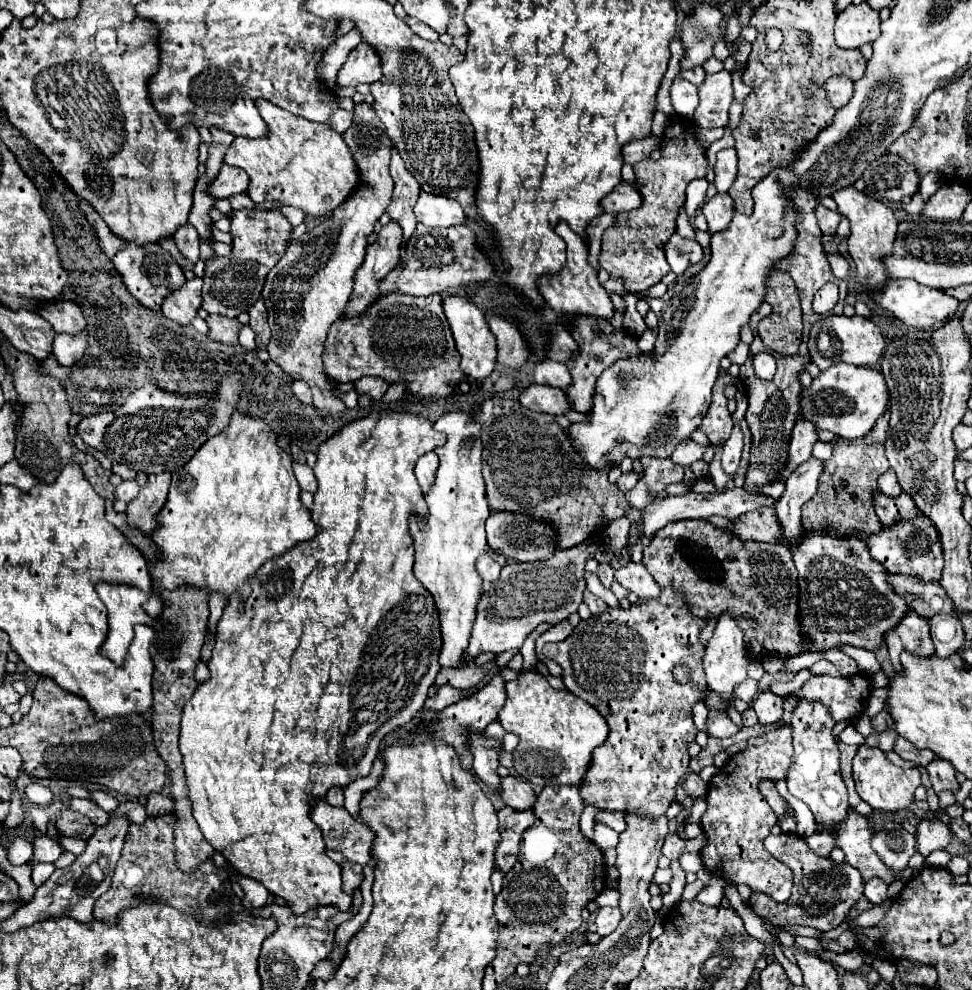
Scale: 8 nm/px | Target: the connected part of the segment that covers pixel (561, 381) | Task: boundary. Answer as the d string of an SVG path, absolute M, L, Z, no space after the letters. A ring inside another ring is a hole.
M545 359L543 363L535 365L535 371L533 373L535 373L535 383L539 383L539 385L567 389L573 383L567 367L565 365L557 365L551 359Z

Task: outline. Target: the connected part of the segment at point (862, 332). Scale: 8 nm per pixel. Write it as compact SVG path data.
M827 315L811 327L811 335L809 335L809 355L821 371L837 363L873 367L879 361L883 349L885 349L885 339L879 327L871 319L865 319L859 315L853 315L853 317Z

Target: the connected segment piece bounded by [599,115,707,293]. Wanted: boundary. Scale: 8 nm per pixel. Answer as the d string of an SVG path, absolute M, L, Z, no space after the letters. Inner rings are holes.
M681 115L669 117L661 139L661 159L645 159L633 165L637 175L637 187L643 195L643 205L629 213L619 213L617 223L603 233L601 239L601 267L611 279L623 279L627 293L643 293L651 285L659 283L665 273L669 273L669 263L665 259L665 241L675 233L675 219L685 201L685 187L693 179L707 175L707 155L701 147L693 121Z

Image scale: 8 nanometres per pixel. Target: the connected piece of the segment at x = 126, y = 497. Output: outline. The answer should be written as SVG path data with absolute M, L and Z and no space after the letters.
M123 481L121 485L117 485L117 489L115 489L115 509L117 511L125 511L127 503L133 497L137 497L137 493L139 493L137 481Z

